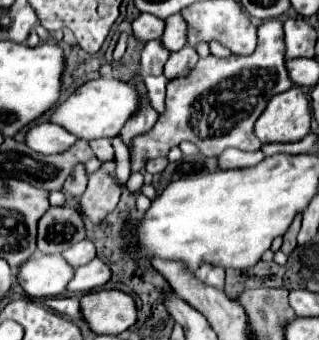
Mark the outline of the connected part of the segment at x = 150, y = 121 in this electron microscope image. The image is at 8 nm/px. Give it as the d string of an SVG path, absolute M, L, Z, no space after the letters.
M135 74L135 76L131 78L131 84L137 88L137 94L139 94L141 104L139 104L137 112L133 114L133 118L129 118L129 122L127 122L127 124L123 126L123 130L121 130L121 138L123 138L123 142L125 142L127 146L129 146L129 142L131 142L135 136L147 132L147 130L155 124L155 120L157 120L157 116L159 116L159 114L153 110L151 102L149 102L143 76L141 76L141 74Z

